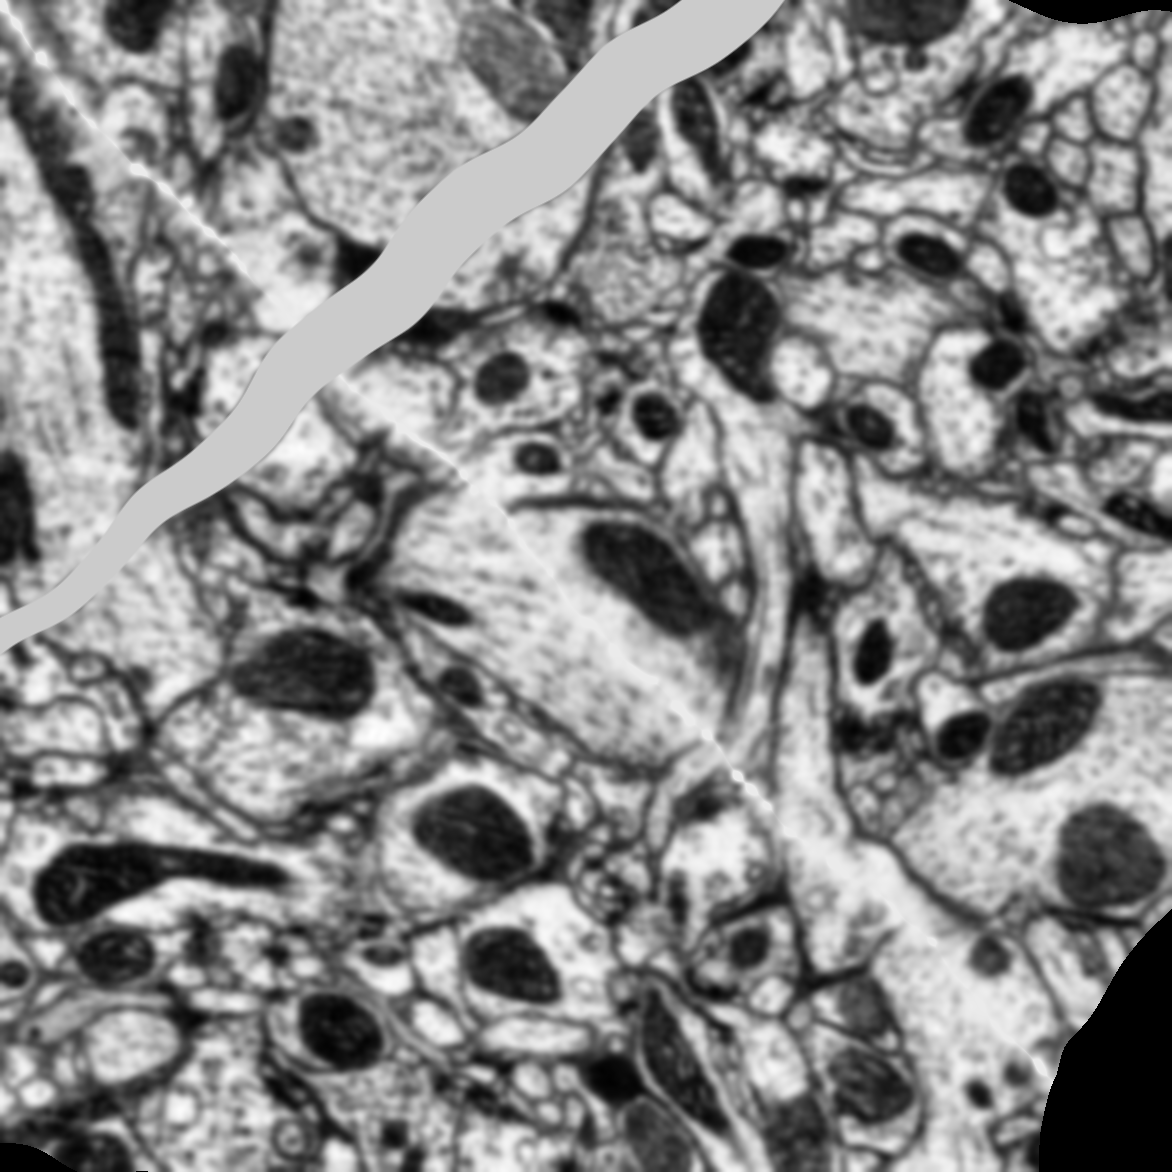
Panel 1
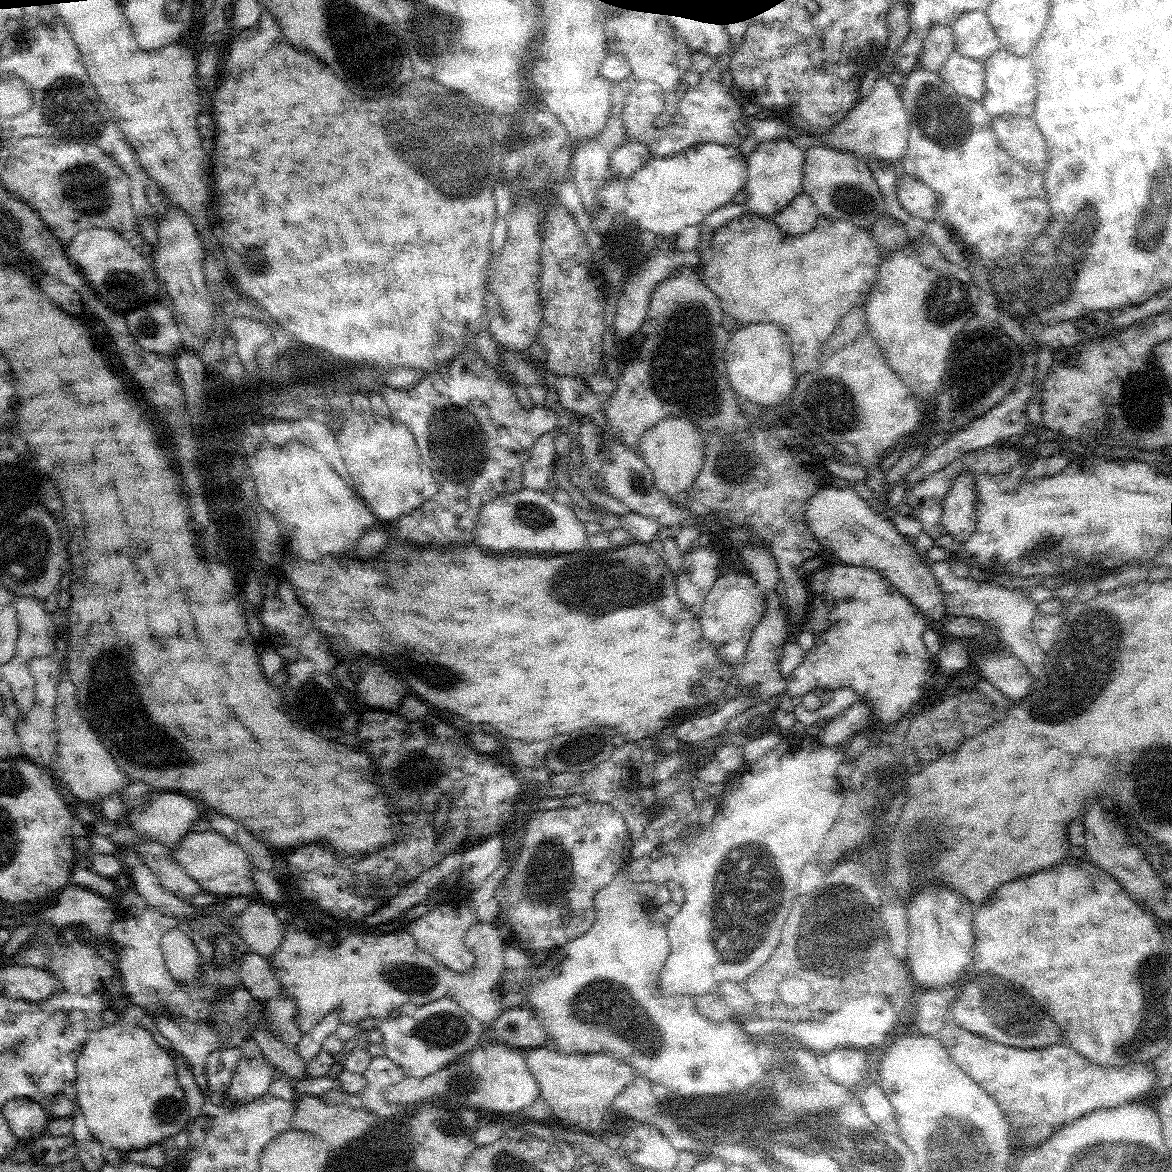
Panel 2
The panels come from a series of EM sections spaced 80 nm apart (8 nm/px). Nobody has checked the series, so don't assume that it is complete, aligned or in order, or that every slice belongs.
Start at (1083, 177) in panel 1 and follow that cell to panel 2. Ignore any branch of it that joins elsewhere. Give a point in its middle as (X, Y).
(967, 77)

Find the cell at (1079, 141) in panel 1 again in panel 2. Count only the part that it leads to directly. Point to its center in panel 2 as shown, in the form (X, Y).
(973, 36)

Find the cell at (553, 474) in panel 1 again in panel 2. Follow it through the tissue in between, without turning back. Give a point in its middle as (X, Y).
(529, 521)

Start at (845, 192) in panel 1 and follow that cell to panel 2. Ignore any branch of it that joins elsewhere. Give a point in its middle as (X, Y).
(879, 128)

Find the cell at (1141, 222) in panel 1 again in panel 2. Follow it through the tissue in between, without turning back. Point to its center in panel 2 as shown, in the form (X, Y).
(1017, 136)

